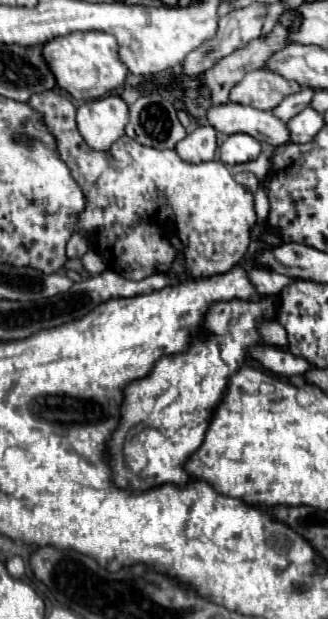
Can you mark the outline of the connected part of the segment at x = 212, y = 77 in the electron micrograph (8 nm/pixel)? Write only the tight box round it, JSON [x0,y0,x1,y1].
[207,24,287,104]

